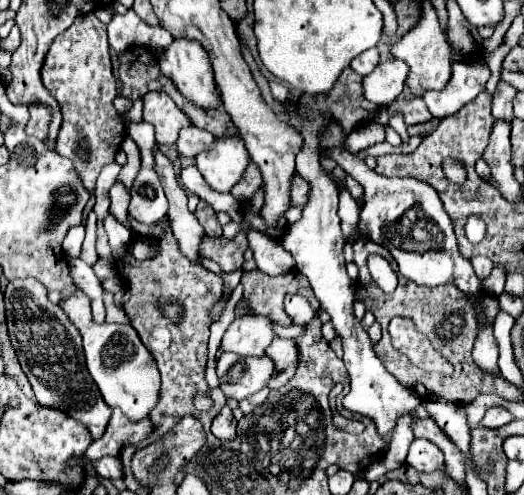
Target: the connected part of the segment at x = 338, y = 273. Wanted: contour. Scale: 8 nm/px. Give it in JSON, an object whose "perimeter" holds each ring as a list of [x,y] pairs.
{"perimeter":[[[296,109],[296,111],[300,113],[300,117],[292,119],[290,123],[304,137],[304,147],[296,155],[296,173],[300,173],[306,181],[310,181],[312,191],[308,195],[308,205],[302,211],[302,219],[298,223],[288,225],[284,237],[282,237],[282,245],[296,259],[298,271],[308,277],[316,299],[320,301],[322,309],[330,315],[330,321],[336,329],[336,335],[342,339],[342,347],[344,347],[342,361],[348,369],[348,377],[350,377],[350,385],[352,385],[352,391],[344,397],[344,407],[352,413],[372,417],[378,427],[378,433],[388,437],[394,427],[396,417],[408,409],[416,409],[420,405],[420,397],[416,393],[412,393],[412,389],[406,389],[404,385],[400,385],[400,381],[392,373],[386,371],[386,367],[382,365],[382,361],[374,353],[374,343],[370,341],[366,329],[362,327],[362,323],[356,319],[356,315],[352,311],[354,281],[346,273],[346,261],[342,255],[344,239],[342,239],[342,231],[340,231],[340,217],[336,213],[338,211],[338,187],[336,187],[334,179],[322,171],[320,157],[318,157],[318,151],[320,151],[318,131],[330,119],[320,117],[316,111],[310,111],[310,109]]]}

